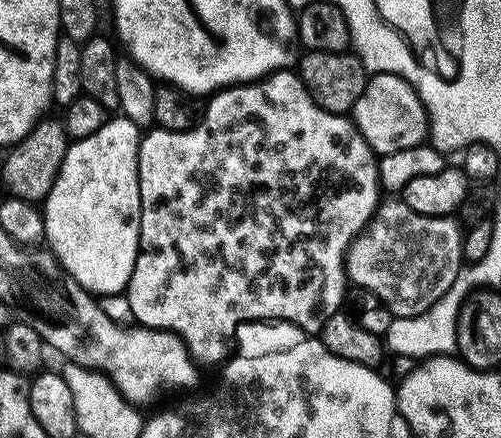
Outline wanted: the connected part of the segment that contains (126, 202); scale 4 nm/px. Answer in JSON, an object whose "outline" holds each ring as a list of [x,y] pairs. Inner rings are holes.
{"outline":[[[122,115],[104,122],[94,135],[73,140],[68,146],[56,182],[42,202],[44,214],[44,241],[52,248],[60,265],[92,293],[120,293],[127,290],[134,271],[136,256],[140,253],[140,154],[141,126]]]}

